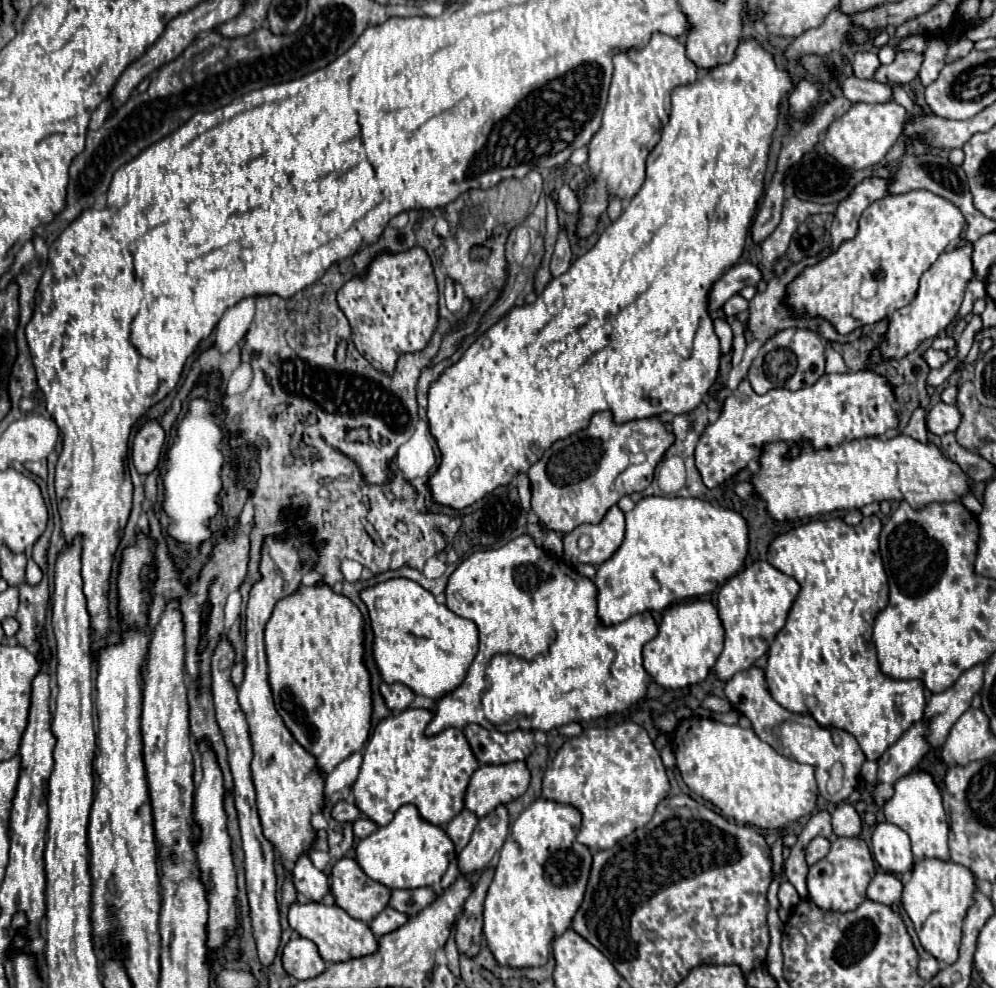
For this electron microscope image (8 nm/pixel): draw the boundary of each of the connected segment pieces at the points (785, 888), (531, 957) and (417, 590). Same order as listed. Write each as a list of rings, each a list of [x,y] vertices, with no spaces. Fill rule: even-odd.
[[[783,881],[779,887],[779,901],[785,911],[791,911],[801,901],[801,897],[795,893],[795,887],[789,881]]]
[[[547,799],[533,801],[511,825],[509,839],[499,853],[499,863],[489,885],[489,897],[485,897],[483,905],[485,943],[501,967],[521,969],[545,965],[551,955],[553,939],[571,927],[571,919],[583,901],[587,877],[591,871],[591,851],[585,845],[579,845],[575,839],[579,827],[581,815],[575,807]]]
[[[387,579],[361,591],[373,629],[373,659],[385,683],[403,683],[415,695],[439,699],[461,685],[477,653],[477,627],[439,605],[411,579]]]

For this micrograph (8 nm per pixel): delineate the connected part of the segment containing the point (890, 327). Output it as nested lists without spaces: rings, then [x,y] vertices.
[[[959,239],[955,243],[955,247],[957,249],[953,249],[953,251],[943,251],[939,255],[939,259],[923,273],[915,299],[907,307],[897,309],[889,317],[885,335],[881,337],[881,341],[869,353],[871,363],[903,359],[907,353],[913,353],[925,339],[937,337],[939,331],[945,329],[953,321],[953,317],[957,315],[957,311],[961,307],[965,285],[973,277],[971,243],[965,241],[965,239]]]

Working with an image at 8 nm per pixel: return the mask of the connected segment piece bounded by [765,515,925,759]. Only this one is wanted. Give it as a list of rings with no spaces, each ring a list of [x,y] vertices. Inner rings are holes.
[[[875,515],[863,517],[855,527],[845,525],[841,519],[811,521],[785,535],[779,535],[767,553],[767,561],[781,569],[793,569],[793,577],[801,585],[785,627],[779,631],[769,647],[765,679],[769,681],[771,697],[785,709],[797,715],[811,715],[823,727],[837,727],[851,733],[861,745],[867,759],[879,759],[899,737],[915,723],[921,721],[925,709],[925,689],[917,679],[895,681],[881,673],[877,663],[875,643],[871,639],[875,617],[889,603],[889,585],[879,553],[881,521]],[[805,697],[817,697],[817,709],[807,711]]]

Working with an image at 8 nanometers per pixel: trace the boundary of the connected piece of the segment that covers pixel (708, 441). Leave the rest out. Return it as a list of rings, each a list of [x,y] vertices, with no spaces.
[[[873,371],[823,375],[815,385],[787,391],[771,389],[765,395],[757,395],[749,381],[743,379],[737,393],[731,393],[719,411],[717,421],[707,425],[697,449],[695,461],[703,483],[709,489],[723,485],[743,471],[749,461],[761,459],[763,445],[777,441],[809,443],[813,449],[825,449],[841,445],[845,439],[859,439],[865,435],[881,435],[897,427],[897,413],[891,407],[893,393],[885,377]]]

